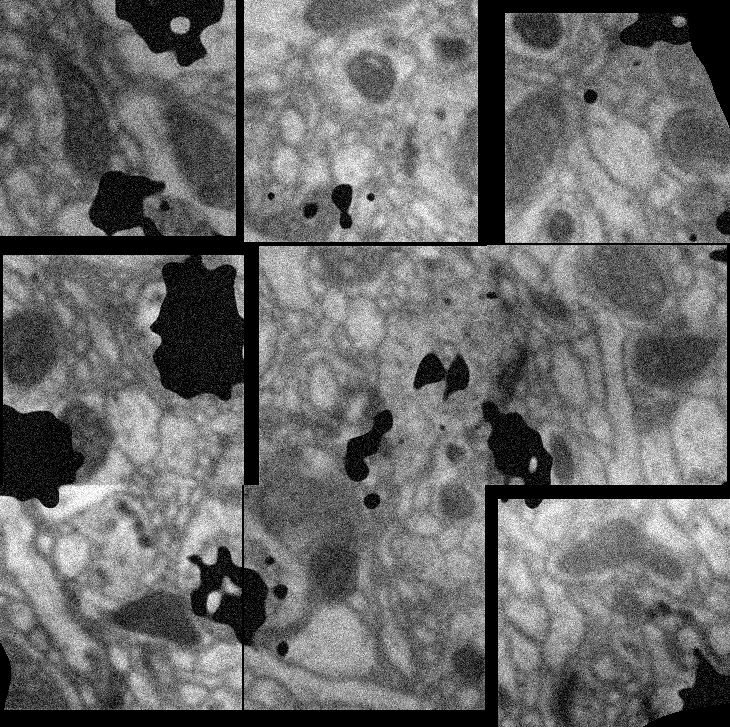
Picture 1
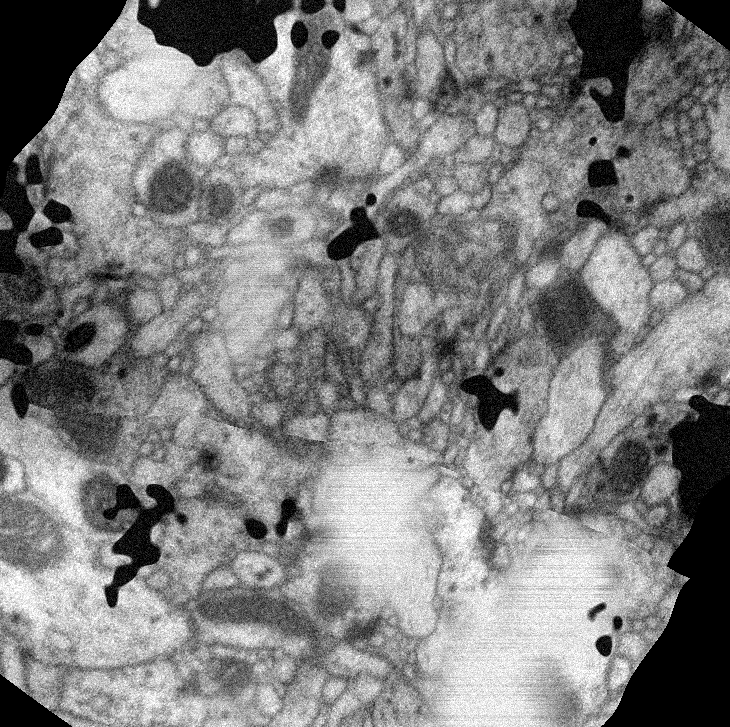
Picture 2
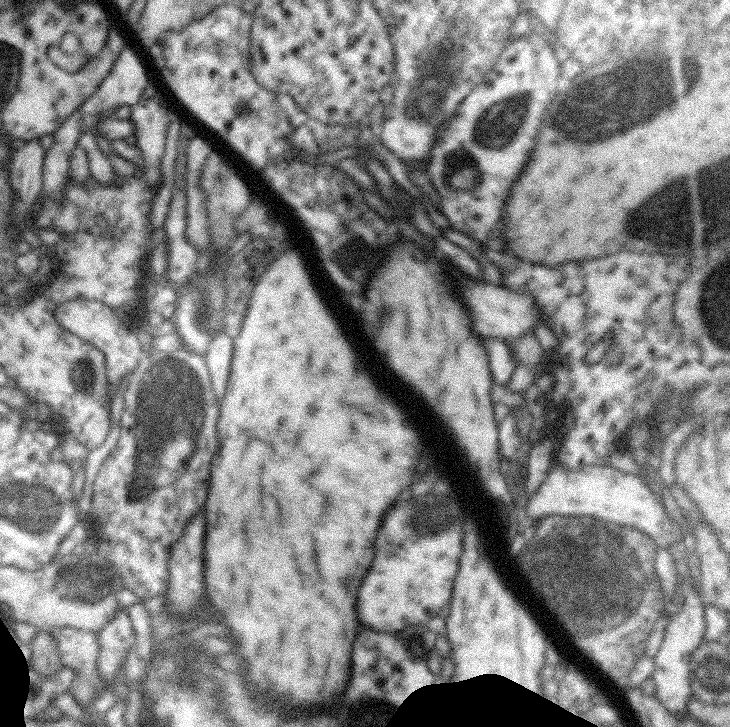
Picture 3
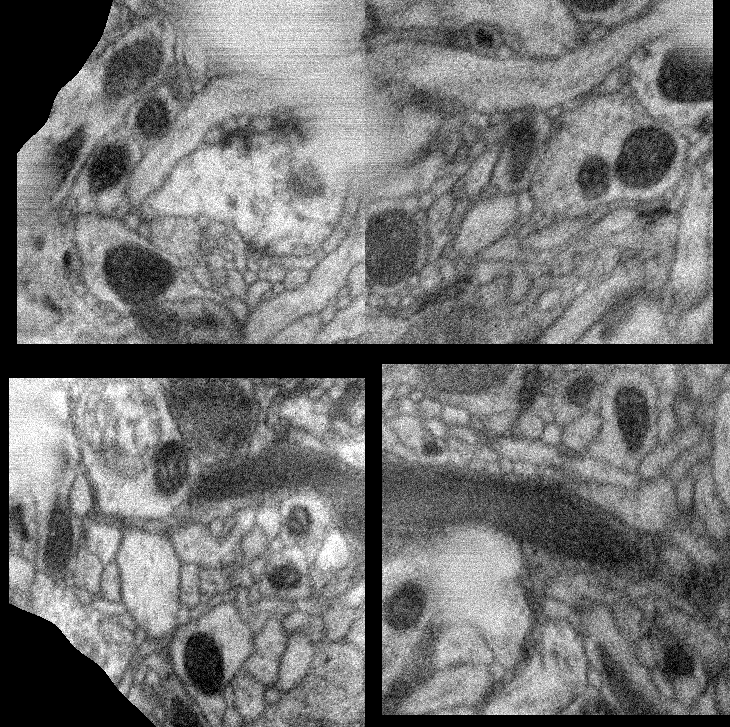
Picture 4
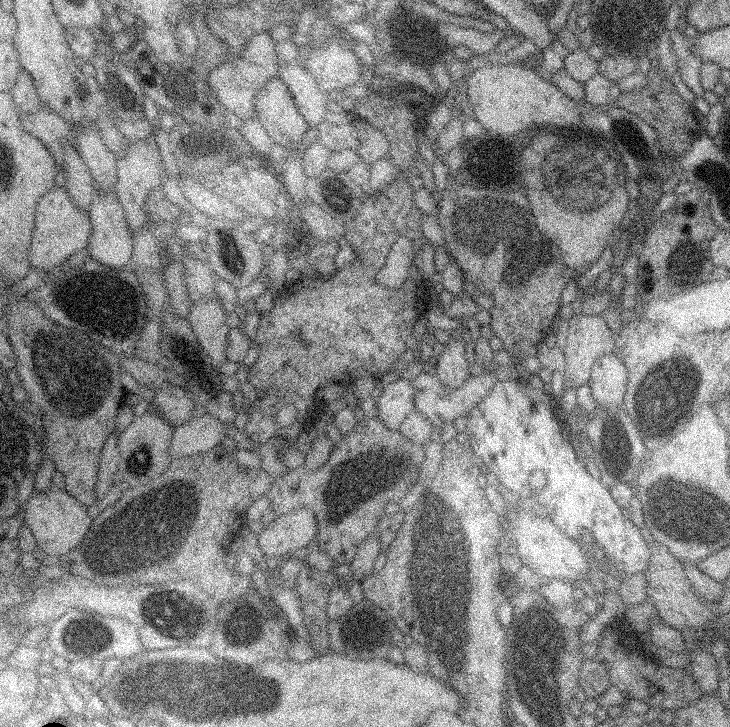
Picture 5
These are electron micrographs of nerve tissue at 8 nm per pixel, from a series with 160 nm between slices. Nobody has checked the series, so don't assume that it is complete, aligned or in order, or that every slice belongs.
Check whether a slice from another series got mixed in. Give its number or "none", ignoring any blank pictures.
3

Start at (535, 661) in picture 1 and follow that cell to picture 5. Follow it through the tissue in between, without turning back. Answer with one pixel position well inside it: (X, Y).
(313, 100)

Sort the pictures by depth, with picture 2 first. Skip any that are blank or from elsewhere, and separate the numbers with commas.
2, 5, 1, 4

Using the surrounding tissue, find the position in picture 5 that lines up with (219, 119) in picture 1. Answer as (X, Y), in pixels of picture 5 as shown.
(404, 607)

